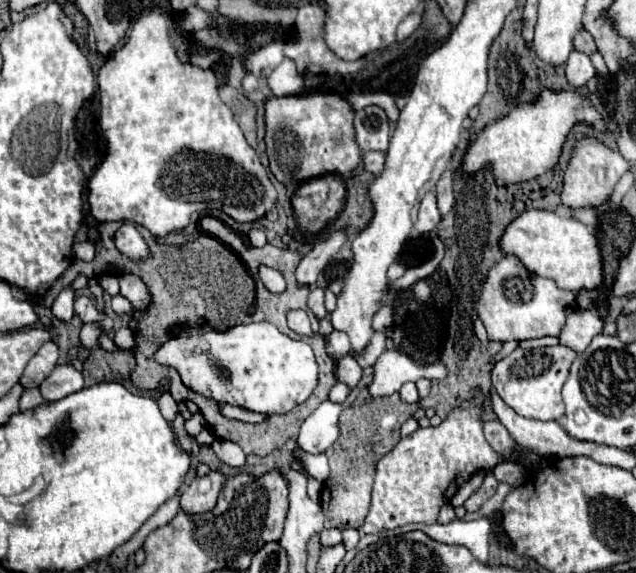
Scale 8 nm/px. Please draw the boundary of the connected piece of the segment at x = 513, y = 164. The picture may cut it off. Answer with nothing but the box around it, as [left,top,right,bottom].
[461,89,605,187]

